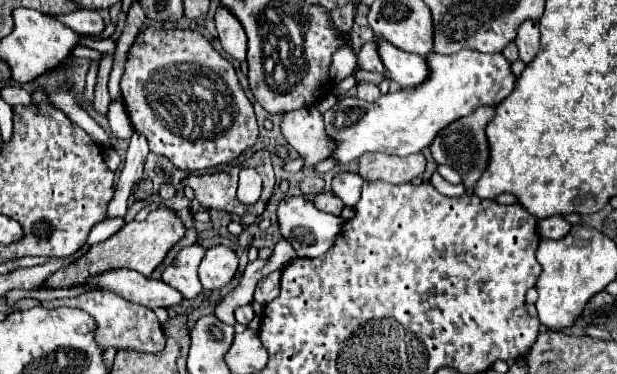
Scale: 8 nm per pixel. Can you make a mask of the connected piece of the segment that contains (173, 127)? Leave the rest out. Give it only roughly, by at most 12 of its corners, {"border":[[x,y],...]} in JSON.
{"border":[[141,30],[121,94],[179,170],[259,134],[233,64],[195,30]]}

